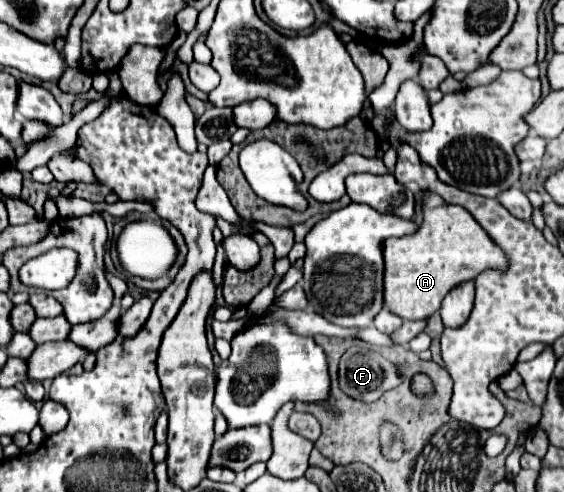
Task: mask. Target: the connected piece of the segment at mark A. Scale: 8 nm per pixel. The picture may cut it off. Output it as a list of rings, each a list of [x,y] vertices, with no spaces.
[[[428,191],[422,199],[422,213],[422,225],[412,235],[384,241],[384,307],[390,309],[394,315],[412,321],[428,319],[432,313],[436,313],[444,295],[454,285],[474,279],[484,269],[504,269],[506,263],[506,257],[500,251],[500,247],[496,249],[486,231],[474,221],[474,217],[464,207],[448,205],[442,197]]]

